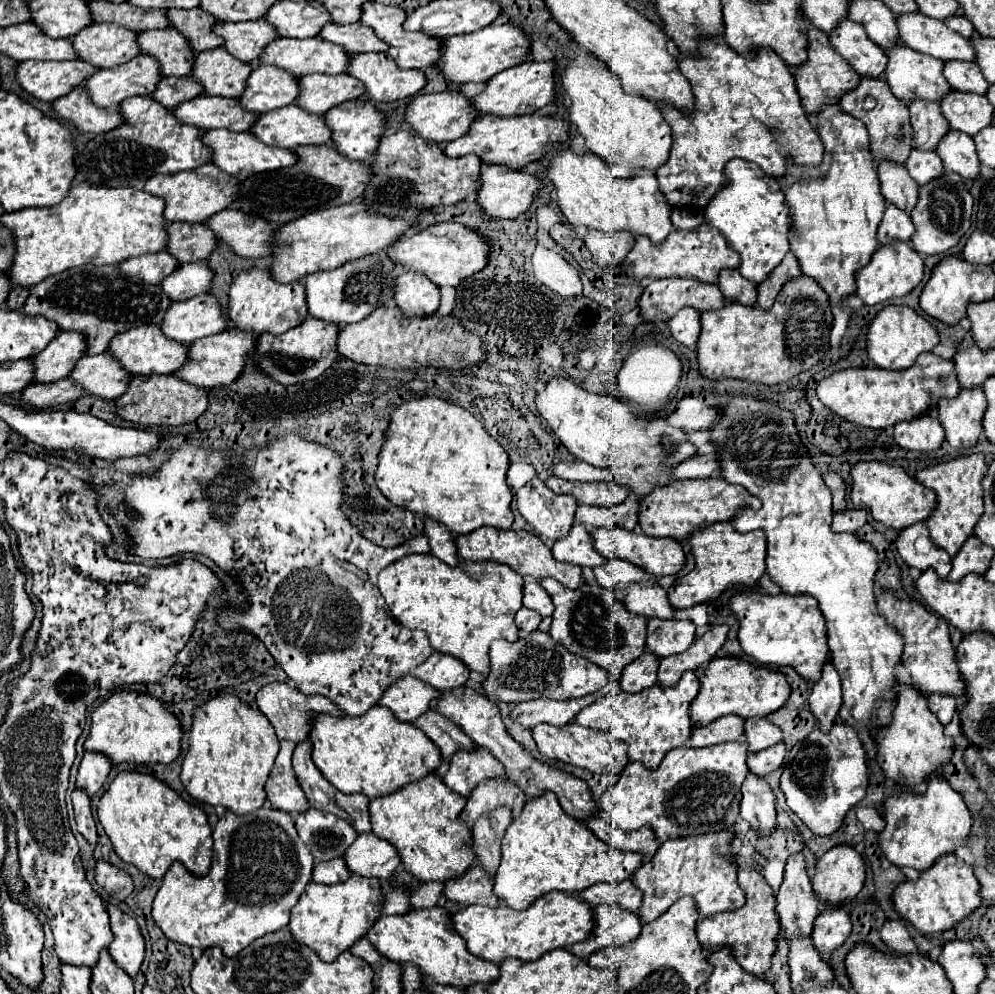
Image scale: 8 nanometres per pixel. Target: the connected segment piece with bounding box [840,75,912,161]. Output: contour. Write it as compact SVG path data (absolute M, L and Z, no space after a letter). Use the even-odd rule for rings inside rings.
M862 75L858 87L852 91L846 91L842 95L840 107L842 107L842 111L864 121L868 135L870 135L870 149L878 159L890 157L894 161L906 161L906 157L912 149L912 129L910 129L910 121L908 121L908 107L904 105L902 99L894 97L894 93L890 91L890 87L886 85L884 79L874 79L874 77ZM866 97L874 99L876 105L872 109L864 107Z

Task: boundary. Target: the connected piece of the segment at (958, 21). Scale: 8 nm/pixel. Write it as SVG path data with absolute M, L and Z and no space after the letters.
M948 17L948 19L944 19L944 23L950 27L950 29L954 29L956 33L960 33L962 37L966 37L966 39L970 39L972 37L972 33L974 33L974 25L966 19L966 17Z

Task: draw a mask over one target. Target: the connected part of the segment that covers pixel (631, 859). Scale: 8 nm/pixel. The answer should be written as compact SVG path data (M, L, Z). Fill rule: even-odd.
M552 791L530 799L520 817L516 817L502 839L502 863L496 871L494 893L514 909L526 909L536 897L550 891L578 893L590 883L628 879L642 867L640 853L620 851L594 837L578 819L564 813Z

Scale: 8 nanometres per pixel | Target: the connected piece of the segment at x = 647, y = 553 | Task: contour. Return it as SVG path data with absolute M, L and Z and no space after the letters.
M598 527L590 531L592 541L594 541L594 549L606 557L606 559L624 559L630 561L658 577L662 575L672 575L678 573L684 565L684 549L678 541L674 541L672 537L646 537L644 533L632 533L632 531L624 531L624 529L606 529L606 527Z

